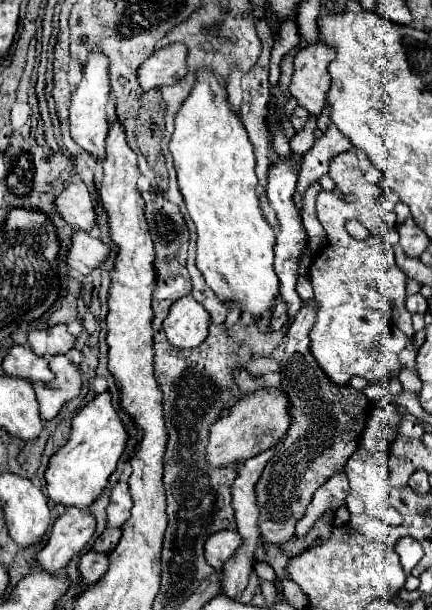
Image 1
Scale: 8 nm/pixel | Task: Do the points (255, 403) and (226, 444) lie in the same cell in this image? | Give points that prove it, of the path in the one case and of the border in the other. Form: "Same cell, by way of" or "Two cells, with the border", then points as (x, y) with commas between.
Same cell, by way of (246, 423)

